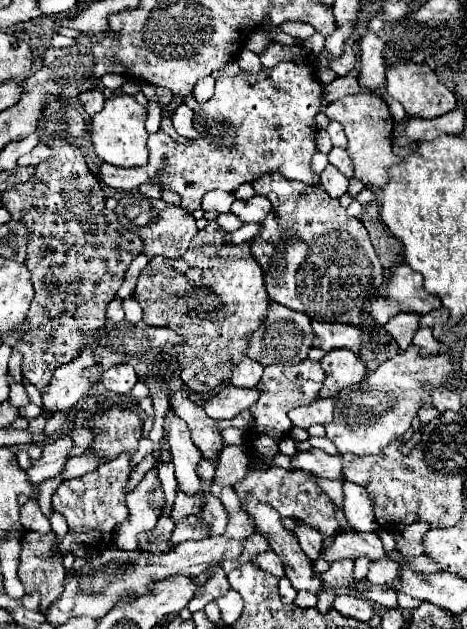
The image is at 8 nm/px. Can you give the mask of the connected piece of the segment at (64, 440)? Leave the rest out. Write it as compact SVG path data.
M58 435L52 443L48 443L44 447L40 461L32 463L32 467L26 471L28 479L34 485L38 485L42 479L60 475L68 461L68 453L70 453L72 445L74 445L74 441L70 439L70 435Z

